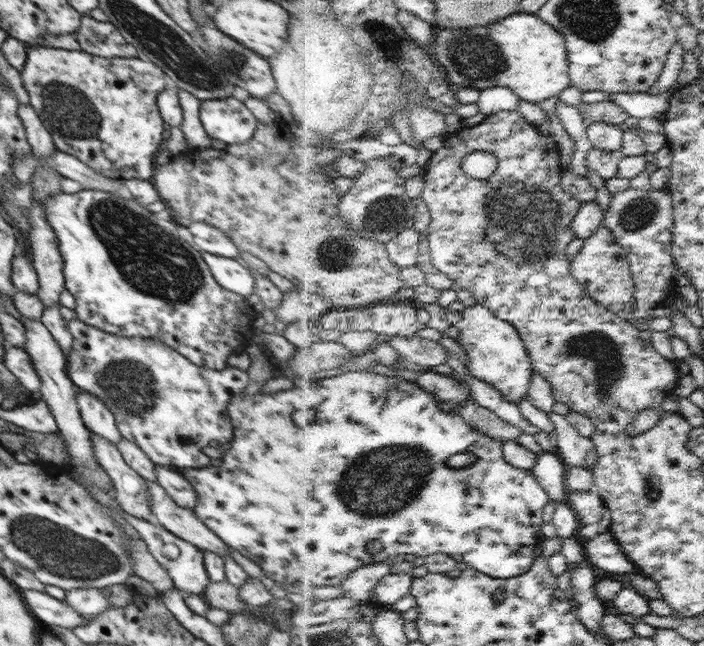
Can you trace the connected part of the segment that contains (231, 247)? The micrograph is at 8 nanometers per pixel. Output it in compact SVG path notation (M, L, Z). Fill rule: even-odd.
M192 222L188 226L194 244L201 252L209 252L216 256L225 256L226 258L236 258L239 256L239 250L232 240L222 230L211 226L206 222Z

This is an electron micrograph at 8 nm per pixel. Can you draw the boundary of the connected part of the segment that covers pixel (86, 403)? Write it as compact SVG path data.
M82 390L77 394L77 405L84 426L90 433L94 433L114 445L122 439L118 427L116 427L115 416L102 400Z

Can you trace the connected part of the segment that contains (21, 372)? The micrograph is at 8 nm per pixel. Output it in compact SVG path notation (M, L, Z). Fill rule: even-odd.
M7 345L5 365L8 367L8 370L16 376L18 382L20 382L23 387L32 392L34 396L37 395L41 380L34 368L30 355L24 348Z

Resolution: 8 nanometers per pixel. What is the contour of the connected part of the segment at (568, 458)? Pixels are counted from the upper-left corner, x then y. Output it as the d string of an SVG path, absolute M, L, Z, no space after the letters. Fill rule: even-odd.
M551 412L552 420L556 423L559 445L557 451L564 458L564 463L570 468L586 466L595 472L596 464L600 462L600 454L593 438L580 434L580 430L567 415Z

